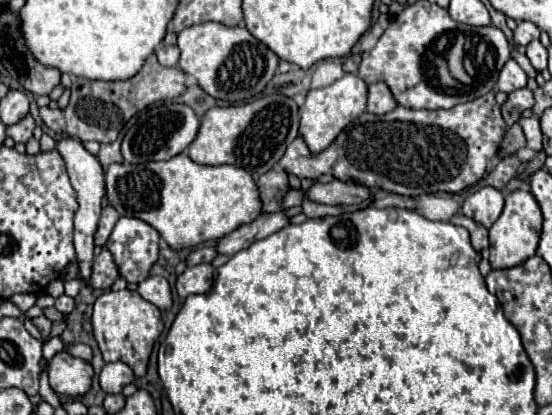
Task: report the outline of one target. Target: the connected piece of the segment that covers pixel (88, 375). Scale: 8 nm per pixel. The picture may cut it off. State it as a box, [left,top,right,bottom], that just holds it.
[48,351,94,397]

